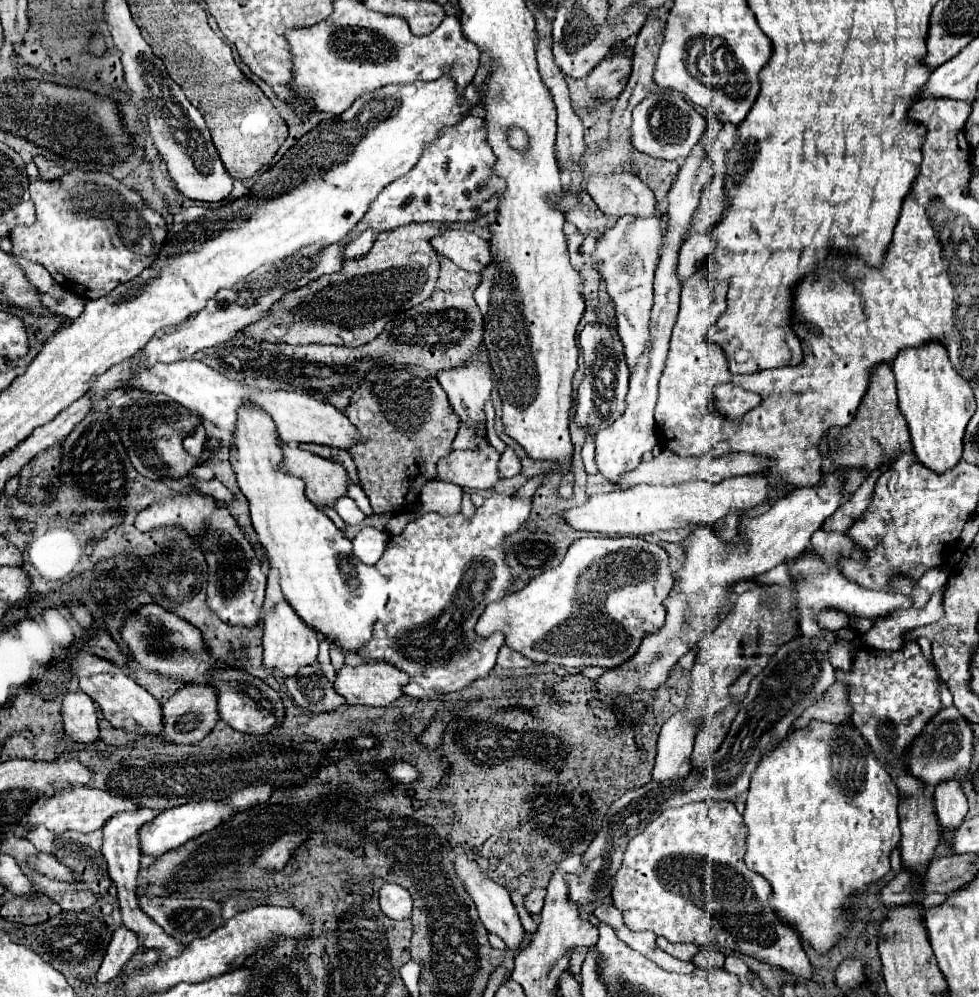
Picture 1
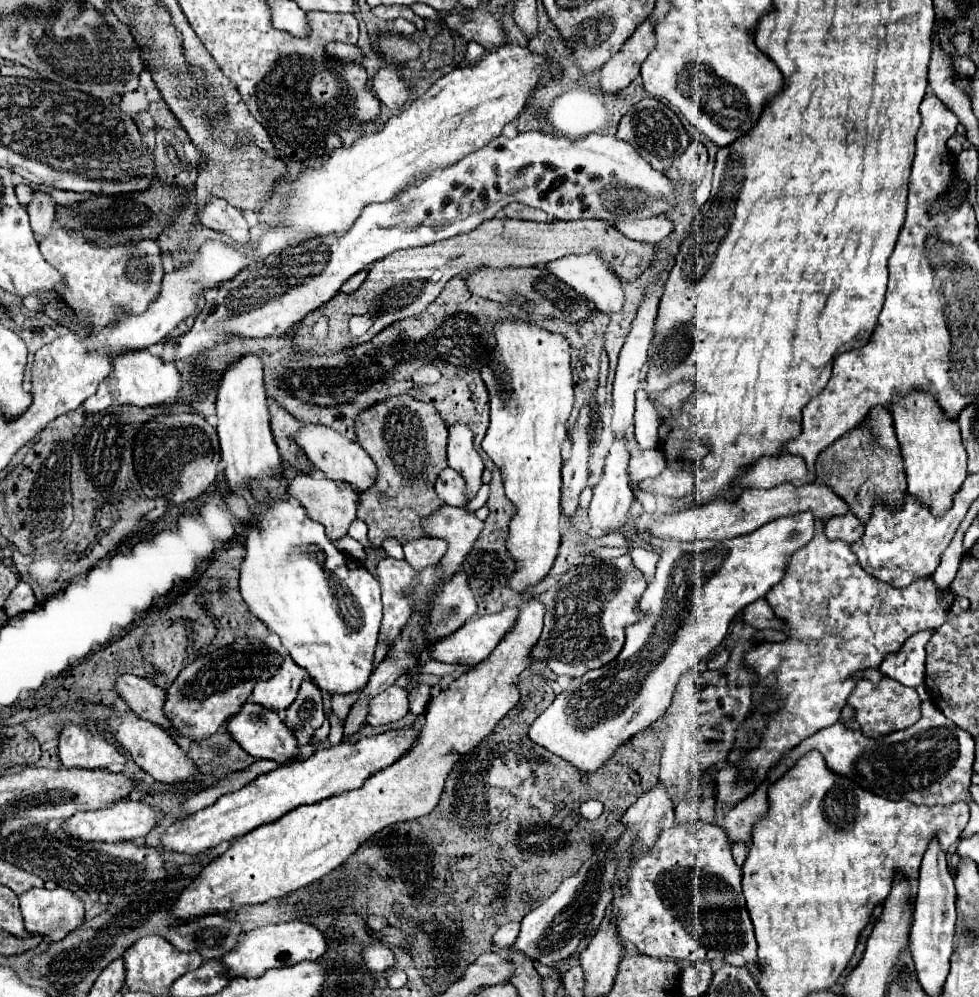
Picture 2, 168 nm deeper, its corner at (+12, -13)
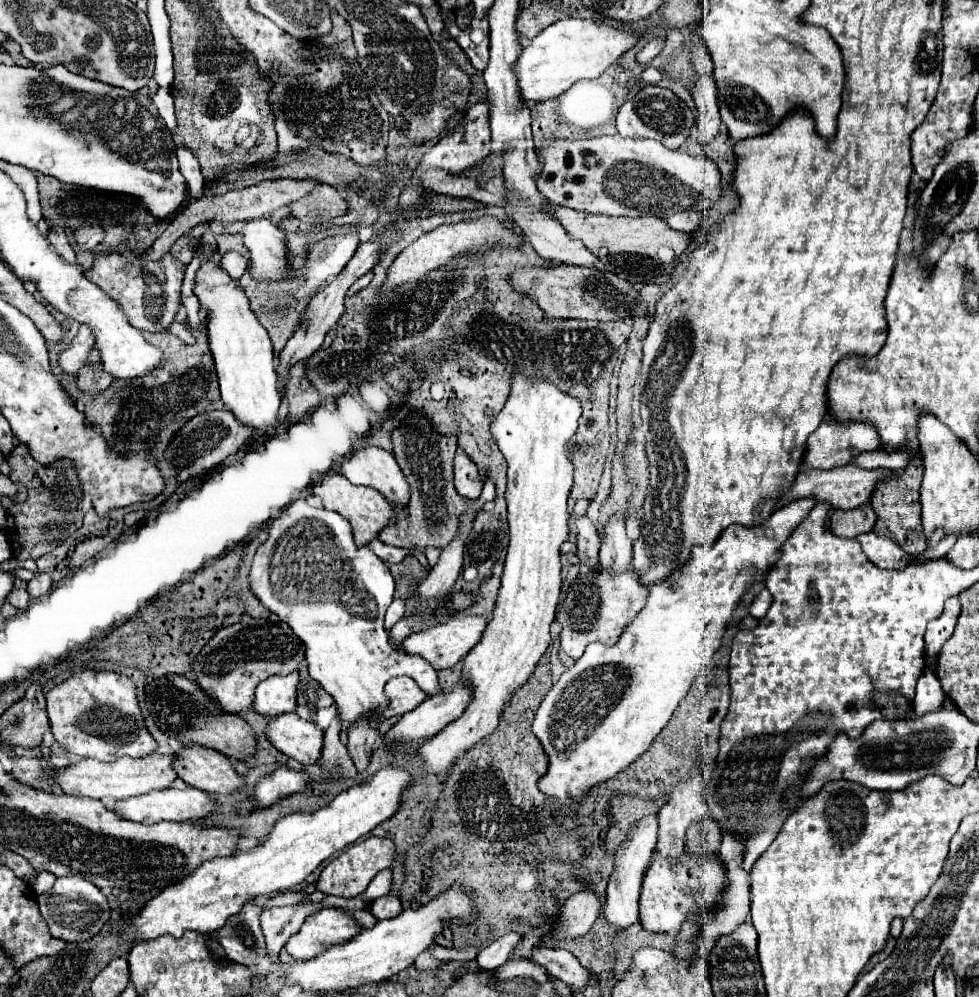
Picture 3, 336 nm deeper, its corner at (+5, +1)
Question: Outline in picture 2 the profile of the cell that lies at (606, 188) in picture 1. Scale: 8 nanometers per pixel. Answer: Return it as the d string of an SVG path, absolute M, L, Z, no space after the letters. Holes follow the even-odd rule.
M648 217L648 219L632 219L632 221L608 221L612 227L616 227L622 235L644 241L650 245L660 243L664 237L670 235L672 223L666 217Z

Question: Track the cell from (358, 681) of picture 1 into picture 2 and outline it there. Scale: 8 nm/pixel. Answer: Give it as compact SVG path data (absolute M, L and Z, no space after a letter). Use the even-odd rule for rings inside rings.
M392 685L368 701L368 725L386 725L402 719L408 713L408 691Z

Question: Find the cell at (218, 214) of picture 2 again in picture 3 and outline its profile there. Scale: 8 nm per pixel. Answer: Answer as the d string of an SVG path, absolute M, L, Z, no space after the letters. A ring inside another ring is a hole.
M245 221L241 239L251 253L249 273L255 281L289 281L289 277L293 277L285 233L271 221Z

